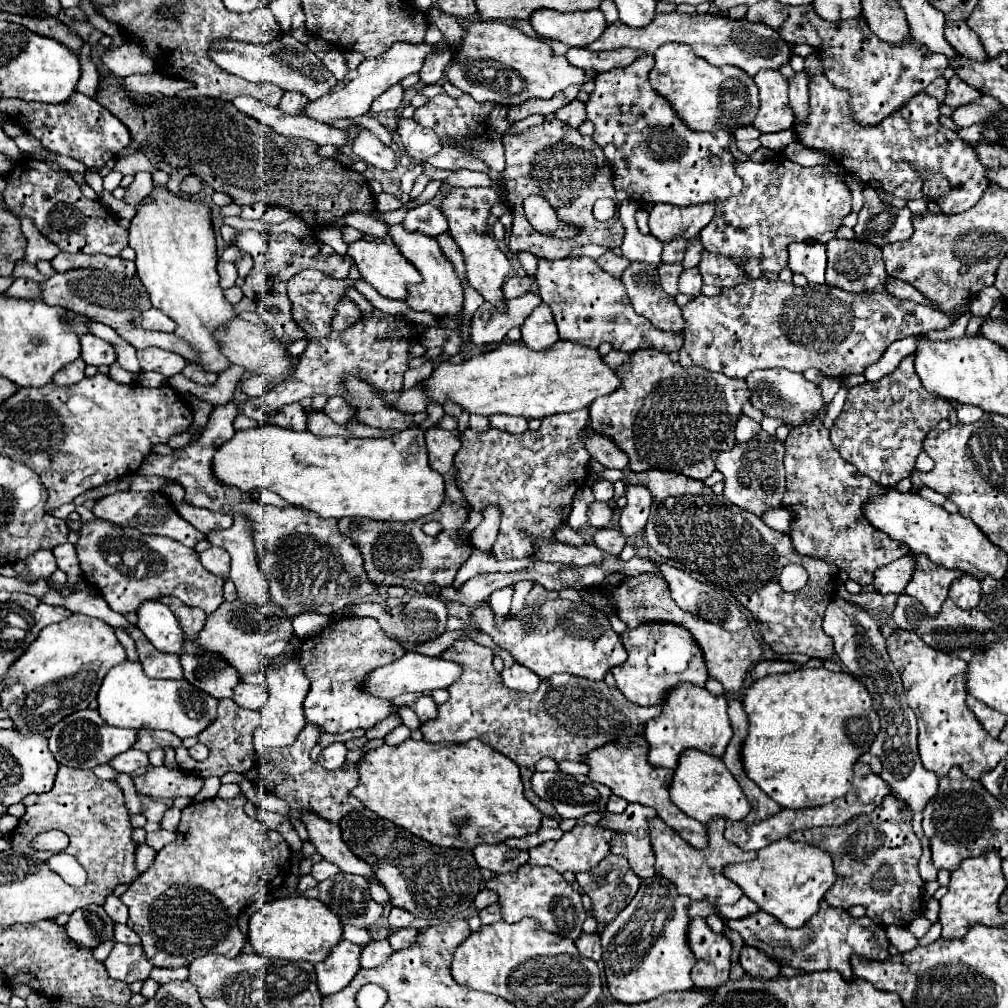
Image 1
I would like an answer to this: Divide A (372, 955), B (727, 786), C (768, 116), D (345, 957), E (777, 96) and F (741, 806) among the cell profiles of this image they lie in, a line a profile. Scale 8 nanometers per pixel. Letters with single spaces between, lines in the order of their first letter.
A
B F
C E
D

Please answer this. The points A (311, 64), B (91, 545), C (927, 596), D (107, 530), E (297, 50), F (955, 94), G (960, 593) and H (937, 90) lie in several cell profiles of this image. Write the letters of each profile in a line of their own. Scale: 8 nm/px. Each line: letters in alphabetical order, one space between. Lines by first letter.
A E
B D
C
F
G
H

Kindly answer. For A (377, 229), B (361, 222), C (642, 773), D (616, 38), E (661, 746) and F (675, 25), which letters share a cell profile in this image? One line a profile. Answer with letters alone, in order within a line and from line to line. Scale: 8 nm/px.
A B
C
D F
E

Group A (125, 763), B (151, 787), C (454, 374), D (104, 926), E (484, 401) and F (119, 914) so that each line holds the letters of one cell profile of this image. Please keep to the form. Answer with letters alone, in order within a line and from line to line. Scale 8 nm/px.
A
B
C E
D
F

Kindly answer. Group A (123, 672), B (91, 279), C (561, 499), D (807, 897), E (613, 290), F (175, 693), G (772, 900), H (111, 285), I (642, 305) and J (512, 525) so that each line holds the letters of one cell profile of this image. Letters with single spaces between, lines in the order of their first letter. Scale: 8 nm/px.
A F
B H
C J
D G
E
I

